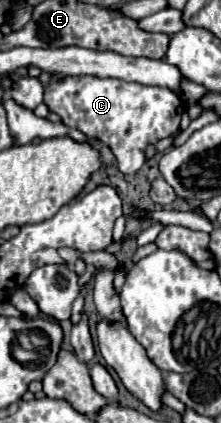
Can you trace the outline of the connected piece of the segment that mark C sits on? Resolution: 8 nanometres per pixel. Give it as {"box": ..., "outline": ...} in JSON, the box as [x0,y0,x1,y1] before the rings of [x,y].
{"box":[44,73,184,173],"outline":[[[52,73],[44,91],[44,103],[50,111],[60,115],[64,125],[112,147],[122,173],[136,173],[142,169],[146,147],[178,131],[180,117],[184,113],[182,97],[170,89],[146,87],[110,77],[102,79],[96,75]]]}

